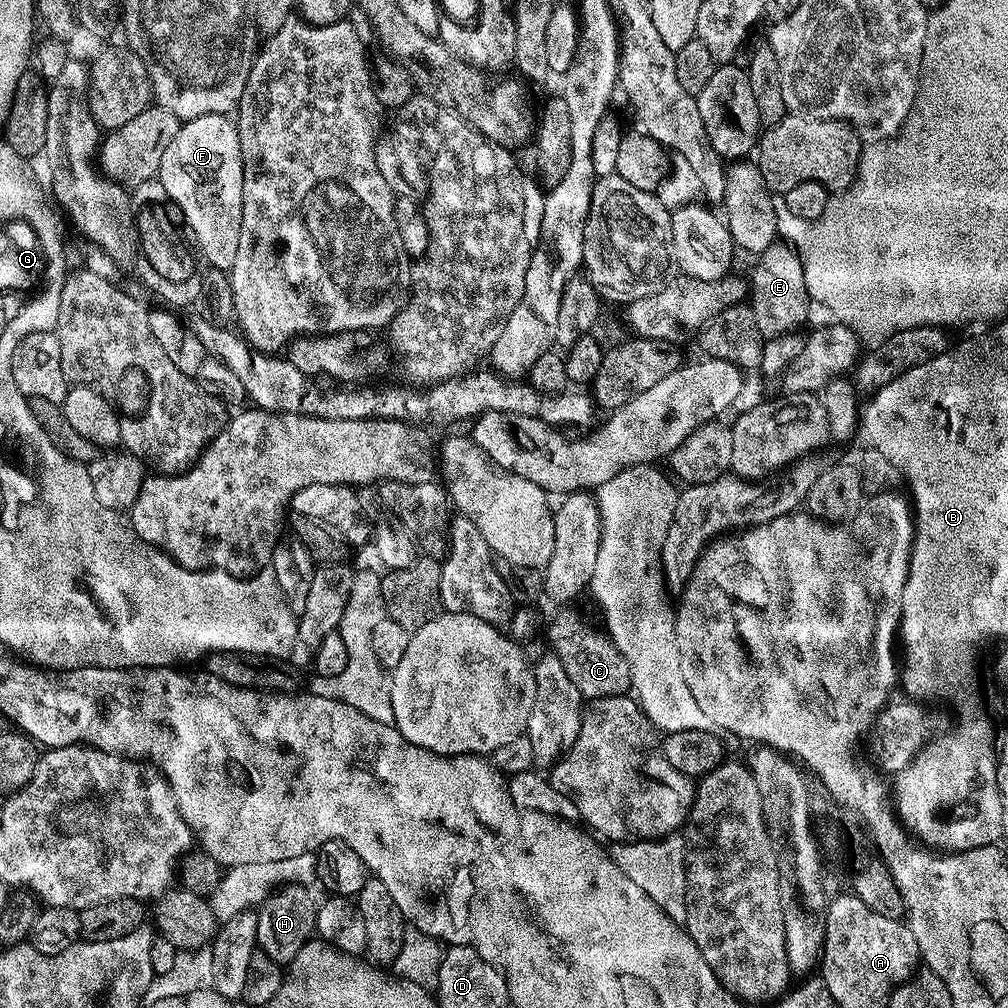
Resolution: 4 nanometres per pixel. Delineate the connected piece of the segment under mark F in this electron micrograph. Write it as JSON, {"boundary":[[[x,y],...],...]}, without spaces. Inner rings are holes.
{"boundary":[[[224,114],[183,121],[160,150],[158,178],[194,244],[196,239],[199,255],[204,255],[213,268],[231,269],[236,253],[234,213],[240,203],[241,178],[240,143],[235,123]]]}

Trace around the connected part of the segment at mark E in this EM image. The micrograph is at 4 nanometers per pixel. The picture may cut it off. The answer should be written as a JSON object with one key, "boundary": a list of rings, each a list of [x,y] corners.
{"boundary":[[[775,242],[769,245],[764,252],[755,257],[756,265],[752,268],[750,275],[750,307],[754,310],[756,328],[760,335],[765,338],[776,338],[787,328],[796,328],[799,324],[804,324],[808,320],[808,307],[810,301],[806,290],[806,278],[802,270],[800,256],[797,255],[795,248],[788,242]]]}

